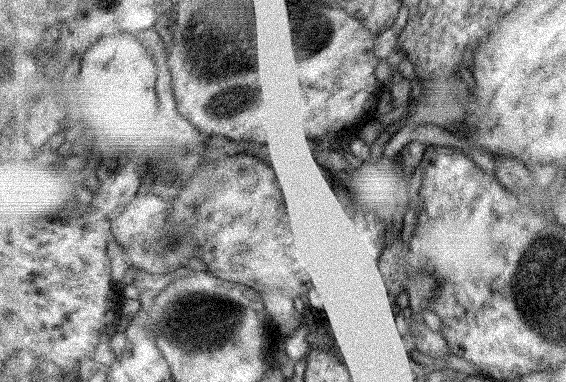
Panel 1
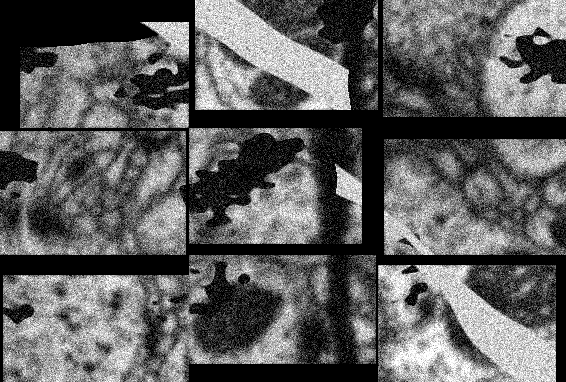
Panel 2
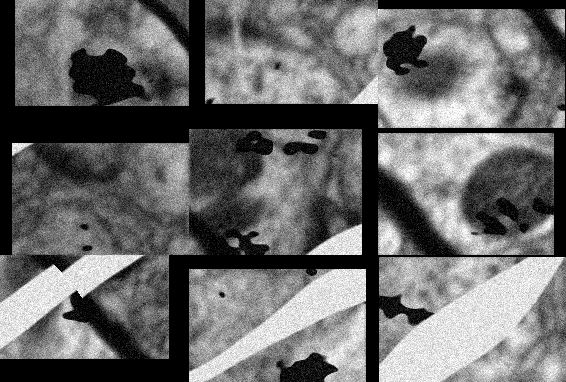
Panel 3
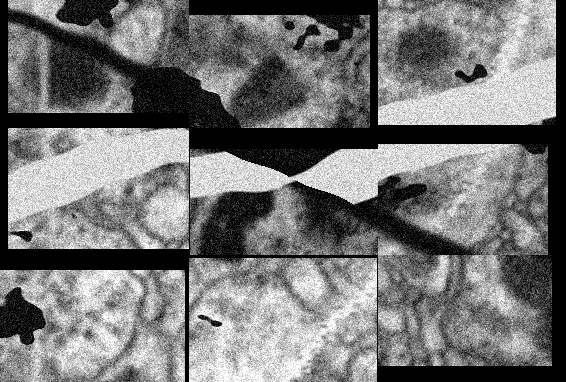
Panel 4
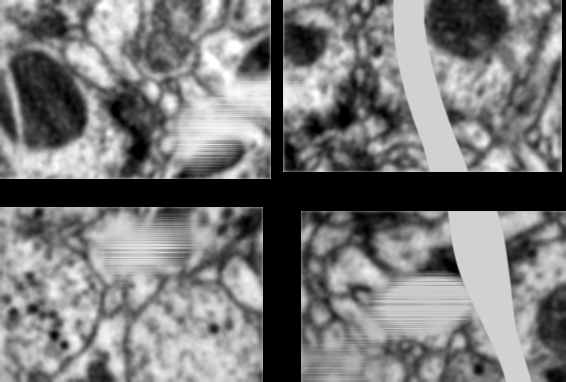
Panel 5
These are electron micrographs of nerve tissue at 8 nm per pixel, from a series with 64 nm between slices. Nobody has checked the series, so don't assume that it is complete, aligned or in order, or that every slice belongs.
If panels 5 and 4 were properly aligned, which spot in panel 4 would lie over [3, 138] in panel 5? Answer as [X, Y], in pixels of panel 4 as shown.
[27, 101]

